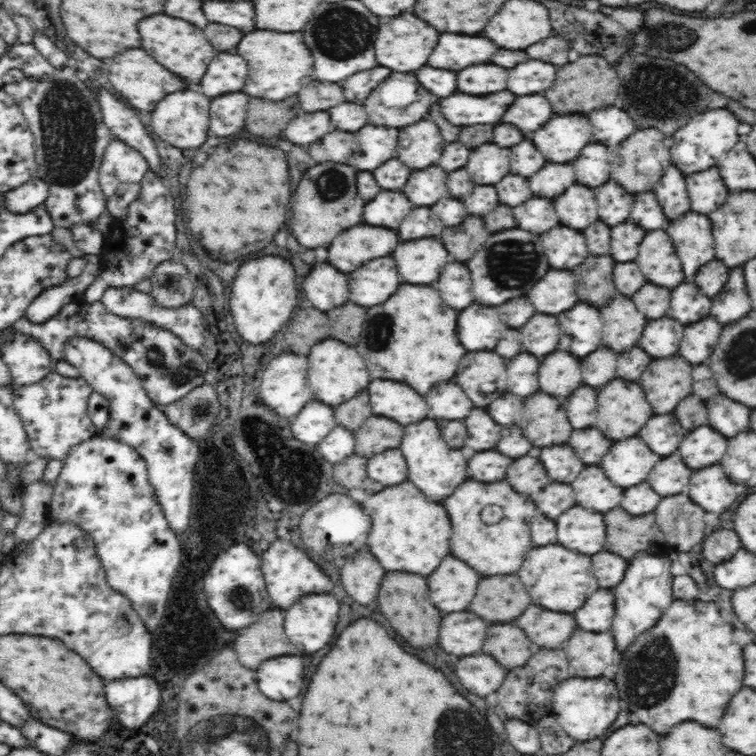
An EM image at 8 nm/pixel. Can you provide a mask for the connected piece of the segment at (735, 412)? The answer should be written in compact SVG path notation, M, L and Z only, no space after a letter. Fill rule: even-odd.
M718 394L708 400L708 420L714 430L732 438L748 430L748 408Z

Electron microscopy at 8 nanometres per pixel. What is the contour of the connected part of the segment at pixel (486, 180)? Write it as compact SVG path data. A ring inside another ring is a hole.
M482 144L470 154L466 170L478 184L496 184L502 176L510 174L510 150L496 144Z

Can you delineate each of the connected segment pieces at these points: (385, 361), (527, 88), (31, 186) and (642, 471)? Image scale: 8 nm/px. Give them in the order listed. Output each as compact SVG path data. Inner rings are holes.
M402 284L400 290L384 304L368 310L362 340L356 350L366 360L372 378L398 380L412 386L418 394L426 394L434 384L450 380L460 358L466 354L456 334L456 320L460 310L446 306L438 290L418 284Z
M526 60L510 70L508 90L522 94L542 94L552 86L556 78L556 68L540 60Z
M34 178L4 193L4 207L14 213L25 213L45 202L49 186L42 179Z
M628 438L616 442L602 458L600 466L616 486L628 488L644 482L658 460L660 456L654 454L640 438Z

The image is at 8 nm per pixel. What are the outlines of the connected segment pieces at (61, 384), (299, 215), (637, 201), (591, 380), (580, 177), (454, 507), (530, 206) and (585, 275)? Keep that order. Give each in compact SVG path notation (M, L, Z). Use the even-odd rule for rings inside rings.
M55 370L40 382L13 386L13 407L26 431L32 457L64 462L74 446L98 435L87 409L92 391L92 387L84 377L65 377Z
M324 162L310 168L300 186L294 192L294 206L290 218L290 230L296 240L306 248L328 248L332 238L342 230L356 226L362 222L362 206L364 200L356 194L356 176L354 168L338 162Z
M640 192L636 194L634 198L634 204L632 204L632 214L630 218L646 228L646 230L656 230L656 228L668 228L668 220L666 216L662 214L662 208L656 200L656 196L652 192Z
M598 348L586 358L580 358L582 364L582 380L588 386L604 386L612 378L616 378L616 360L618 354L610 348Z
M588 144L582 154L572 162L576 180L586 186L602 186L610 180L608 148L604 144Z
M466 480L442 504L450 516L452 530L454 530L452 540L450 540L452 556L464 560L466 564L470 564L476 572L484 576L512 574L520 568L526 552L532 548L530 522L536 514L536 506L528 496L514 492L510 484L504 480L494 482L494 484ZM488 506L494 506L492 520L484 520L484 514L482 514L484 508ZM496 518L498 522L494 522Z
M530 198L524 204L512 208L516 226L534 234L548 232L558 226L558 216L554 212L554 204L546 198Z
M588 256L582 266L572 270L580 300L592 306L604 306L616 296L612 282L614 264L610 256Z

